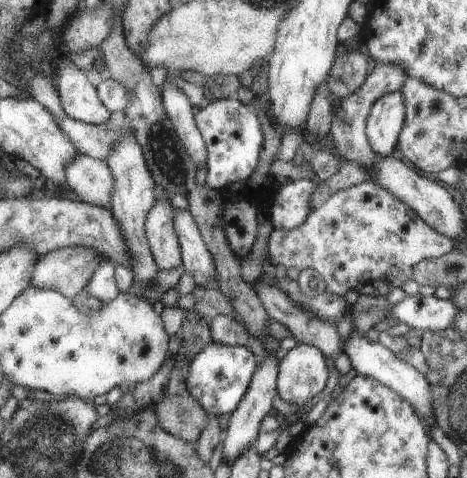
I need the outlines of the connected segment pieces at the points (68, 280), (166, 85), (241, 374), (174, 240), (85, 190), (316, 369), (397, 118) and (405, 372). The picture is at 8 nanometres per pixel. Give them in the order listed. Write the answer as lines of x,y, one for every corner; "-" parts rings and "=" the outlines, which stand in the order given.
80,245
54,249
38,259
32,284
41,289
54,289
73,297
86,288
101,259
107,258
92,247
=
165,80
160,89
164,110
168,118
171,118
192,162
196,166
207,166
207,146
195,121
197,109
194,108
189,96
182,89
175,87
175,84
=
210,343
190,363
186,384
190,394
200,402
209,416
219,417
237,410
238,403
252,384
259,359
246,347
=
168,201
154,203
145,220
145,233
160,269
175,269
183,264
181,246
175,231
172,204
=
78,154
65,168
65,186
76,192
78,200
111,210
115,180
103,160
=
297,343
279,361
277,394
282,401
303,406
326,386
326,378
324,353
314,345
=
394,91
381,96
373,104
366,125
369,145
378,155
390,157
400,139
400,130
404,126
405,98
403,92
=
356,328
345,339
342,351
348,355
351,365
358,375
375,378
382,384
393,388
403,399
406,399
406,402
414,405
414,410
427,420
427,427
431,427
435,423
432,387
422,373
404,363
399,356
384,347
380,341
370,342
366,334
362,334

